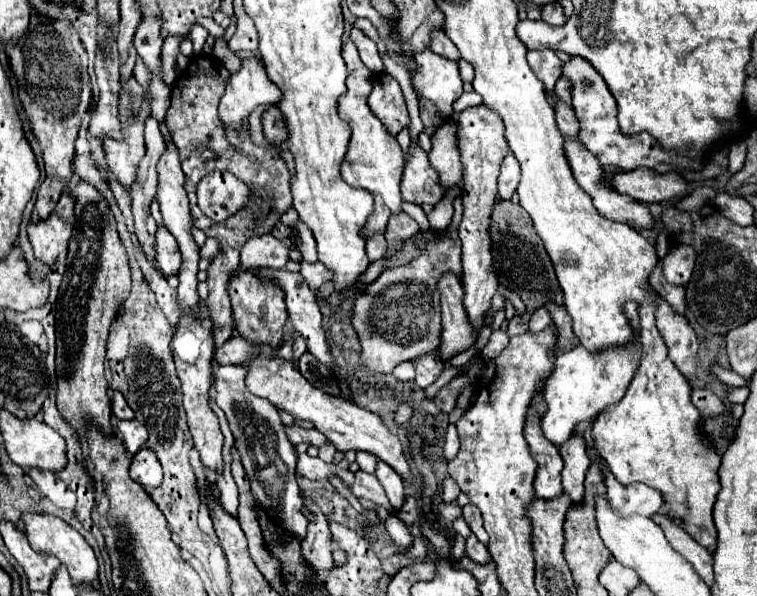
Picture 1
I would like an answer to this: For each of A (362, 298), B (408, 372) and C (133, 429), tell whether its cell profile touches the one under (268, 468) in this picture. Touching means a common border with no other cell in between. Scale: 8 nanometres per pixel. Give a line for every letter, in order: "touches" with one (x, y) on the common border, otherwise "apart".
A: apart
B: apart
C: apart

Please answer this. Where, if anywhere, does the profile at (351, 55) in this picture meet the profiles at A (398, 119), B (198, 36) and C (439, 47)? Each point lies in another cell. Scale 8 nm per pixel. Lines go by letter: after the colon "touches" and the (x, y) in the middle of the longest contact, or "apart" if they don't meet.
A: touches (373, 113)
B: apart
C: apart

